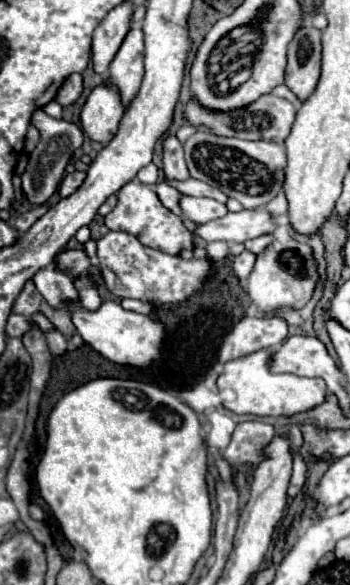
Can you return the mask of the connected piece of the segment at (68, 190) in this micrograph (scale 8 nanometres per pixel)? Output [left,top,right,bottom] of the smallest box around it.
[58,172,86,198]

